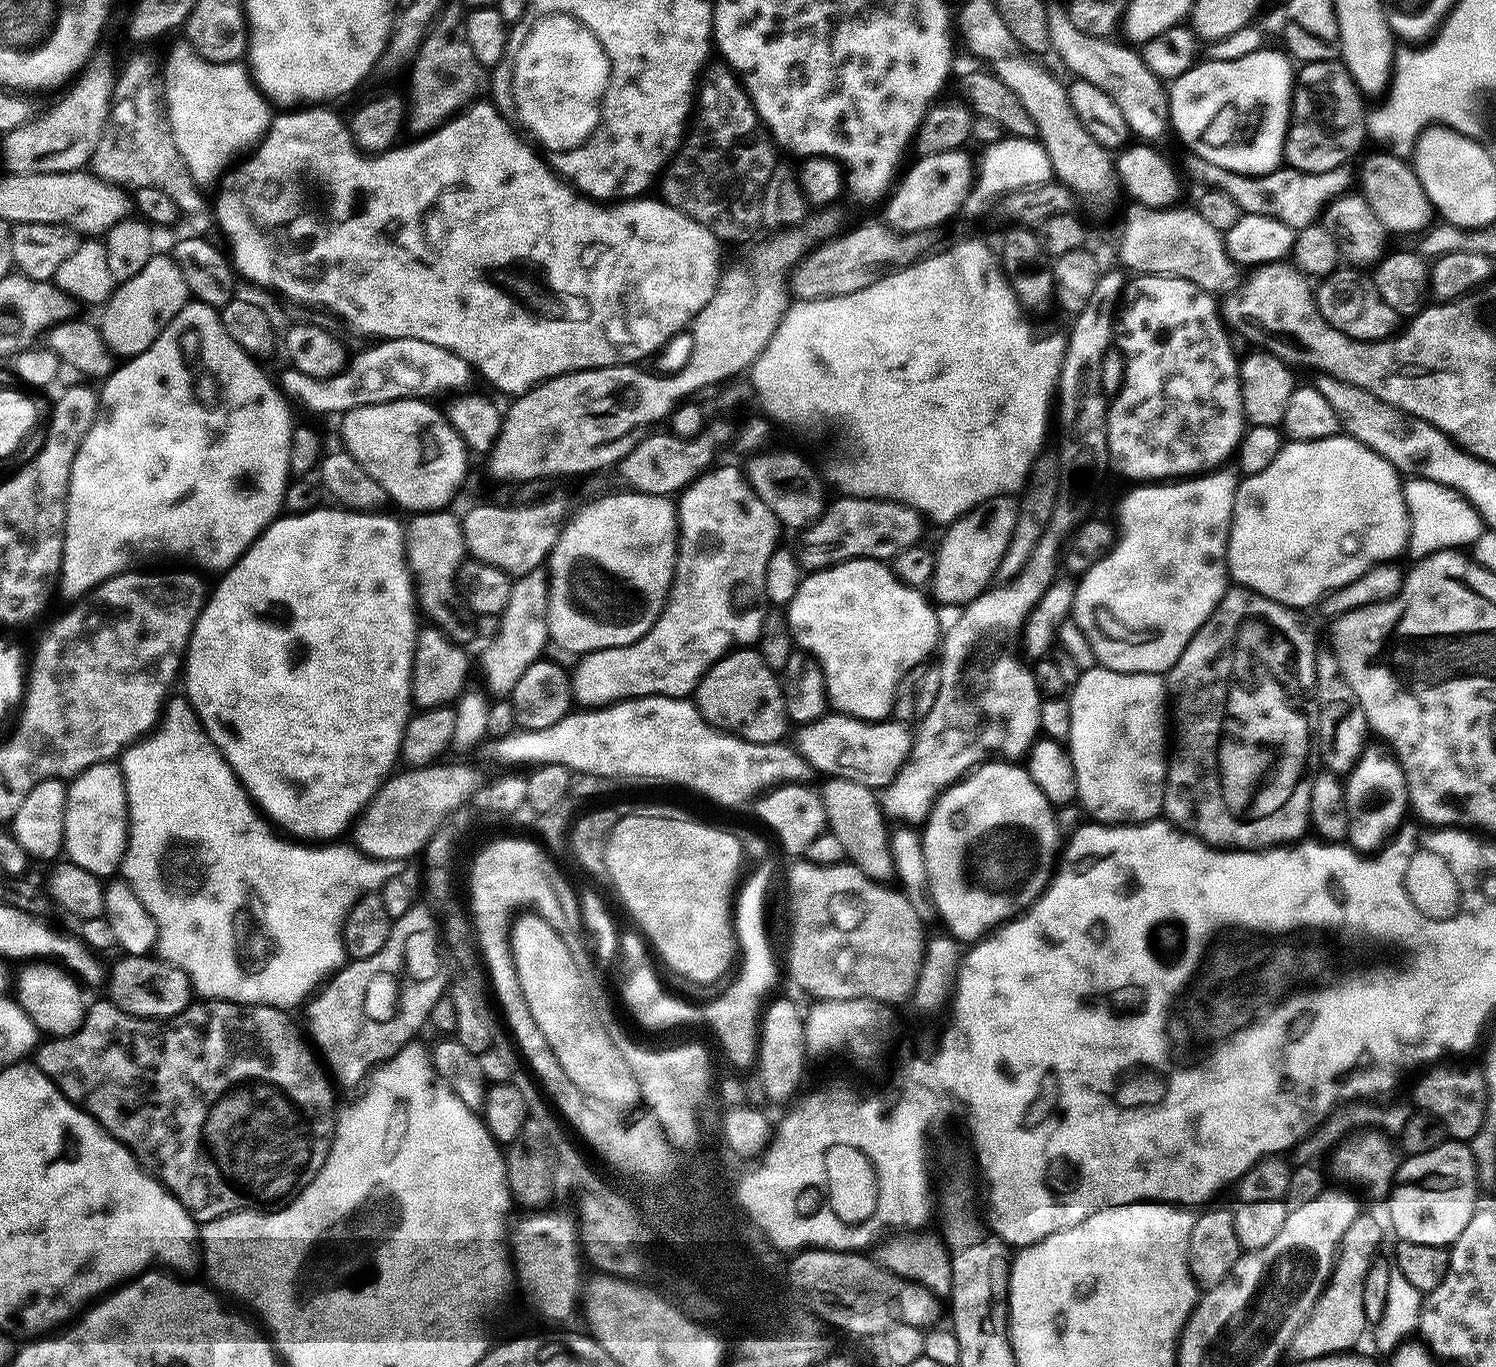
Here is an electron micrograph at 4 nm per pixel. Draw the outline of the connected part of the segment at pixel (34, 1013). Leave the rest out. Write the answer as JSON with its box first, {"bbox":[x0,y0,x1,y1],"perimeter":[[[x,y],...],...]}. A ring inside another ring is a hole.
{"bbox":[16,962,92,1037],"perimeter":[[[32,962],[23,968],[16,976],[17,1003],[41,1033],[46,1032],[44,1034],[49,1037],[69,1036],[84,1021],[92,1001],[91,995],[73,977],[55,965]]]}

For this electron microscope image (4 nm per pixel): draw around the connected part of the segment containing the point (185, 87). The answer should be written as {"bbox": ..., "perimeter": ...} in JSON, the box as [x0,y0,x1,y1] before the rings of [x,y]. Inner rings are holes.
{"bbox":[162,42,274,186],"perimeter":[[[187,42],[174,45],[164,60],[162,92],[162,100],[166,105],[166,119],[172,129],[174,142],[189,172],[192,173],[193,180],[200,186],[210,183],[212,179],[215,181],[221,175],[220,168],[229,167],[228,155],[235,148],[240,148],[243,144],[255,145],[267,132],[274,119],[273,105],[264,92],[257,87],[251,71],[243,63],[215,64],[198,55]]]}

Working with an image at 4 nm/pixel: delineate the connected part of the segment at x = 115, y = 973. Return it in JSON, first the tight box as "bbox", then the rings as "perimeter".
{"bbox":[107,954,194,1020],"perimeter":[[[124,954],[119,958],[121,960],[117,962],[113,970],[112,967],[110,970],[107,985],[109,993],[107,992],[107,995],[112,1003],[117,1004],[123,1012],[128,1012],[132,1016],[139,1016],[145,1020],[167,1020],[182,1014],[194,1003],[192,980],[185,972],[178,970],[178,966],[167,964],[164,960],[152,954],[146,956],[129,956]]]}

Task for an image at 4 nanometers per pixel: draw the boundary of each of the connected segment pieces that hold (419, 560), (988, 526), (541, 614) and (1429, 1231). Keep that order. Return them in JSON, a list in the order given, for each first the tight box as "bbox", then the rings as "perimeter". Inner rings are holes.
[{"bbox":[406,510,476,646],"perimeter":[[[437,510],[435,512],[418,512],[415,513],[411,517],[412,521],[407,521],[406,524],[406,543],[408,545],[408,566],[412,570],[412,575],[414,577],[414,587],[416,589],[416,595],[418,597],[419,607],[422,609],[423,615],[424,612],[429,616],[429,621],[432,621],[437,627],[443,629],[445,633],[452,640],[456,641],[457,644],[461,646],[468,646],[468,643],[473,642],[474,637],[476,635],[476,627],[473,624],[474,613],[471,608],[468,607],[467,603],[463,599],[456,600],[456,584],[458,588],[458,577],[461,575],[462,569],[465,567],[466,559],[464,560],[464,556],[467,557],[469,555],[469,550],[467,546],[467,542],[464,541],[464,525],[462,523],[461,517],[459,515],[455,516],[452,513],[452,510]]]},{"bbox":[931,495,1019,606],"perimeter":[[[1015,495],[995,496],[947,525],[945,532],[948,533],[941,538],[940,548],[935,549],[936,570],[932,575],[931,595],[936,595],[944,604],[959,606],[967,606],[981,595],[1000,571],[1006,546],[1010,546],[1010,538],[1014,534],[1019,509]]]},{"bbox":[484,566,549,698],"perimeter":[[[541,566],[530,570],[525,576],[519,577],[512,585],[512,594],[506,610],[500,615],[500,632],[494,640],[487,645],[484,652],[484,664],[488,667],[488,686],[496,692],[497,697],[504,698],[512,693],[518,678],[526,674],[526,670],[535,660],[545,655],[544,647],[549,647],[548,635],[548,569]]]},{"bbox":[1388,1139,1478,1246],"perimeter":[[[1445,1139],[1426,1154],[1407,1157],[1397,1167],[1388,1200],[1388,1216],[1401,1240],[1450,1246],[1466,1230],[1466,1222],[1478,1210],[1476,1159],[1467,1143]],[[1405,1163],[1405,1164],[1404,1164]],[[1392,1196],[1392,1197],[1391,1197]]]}]

